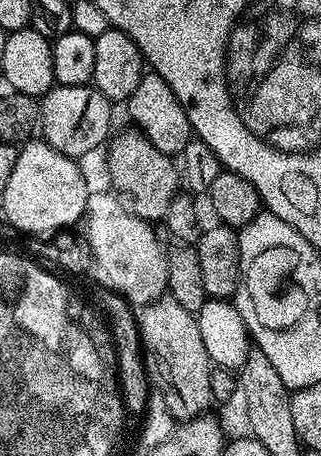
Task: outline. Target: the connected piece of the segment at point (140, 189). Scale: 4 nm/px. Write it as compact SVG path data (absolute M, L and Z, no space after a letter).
M137 131L129 132L122 133L119 137L111 136L105 150L106 173L114 184L113 192L124 198L130 212L135 213L141 221L165 222L168 207L172 207L172 199L180 191L179 166L171 158L156 151L156 147L148 143L144 134Z

